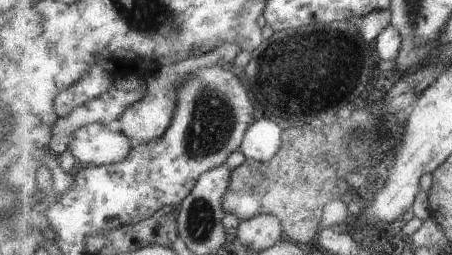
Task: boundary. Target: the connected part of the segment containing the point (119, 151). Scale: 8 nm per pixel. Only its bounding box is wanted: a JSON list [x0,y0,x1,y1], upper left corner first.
[67,123,133,165]

